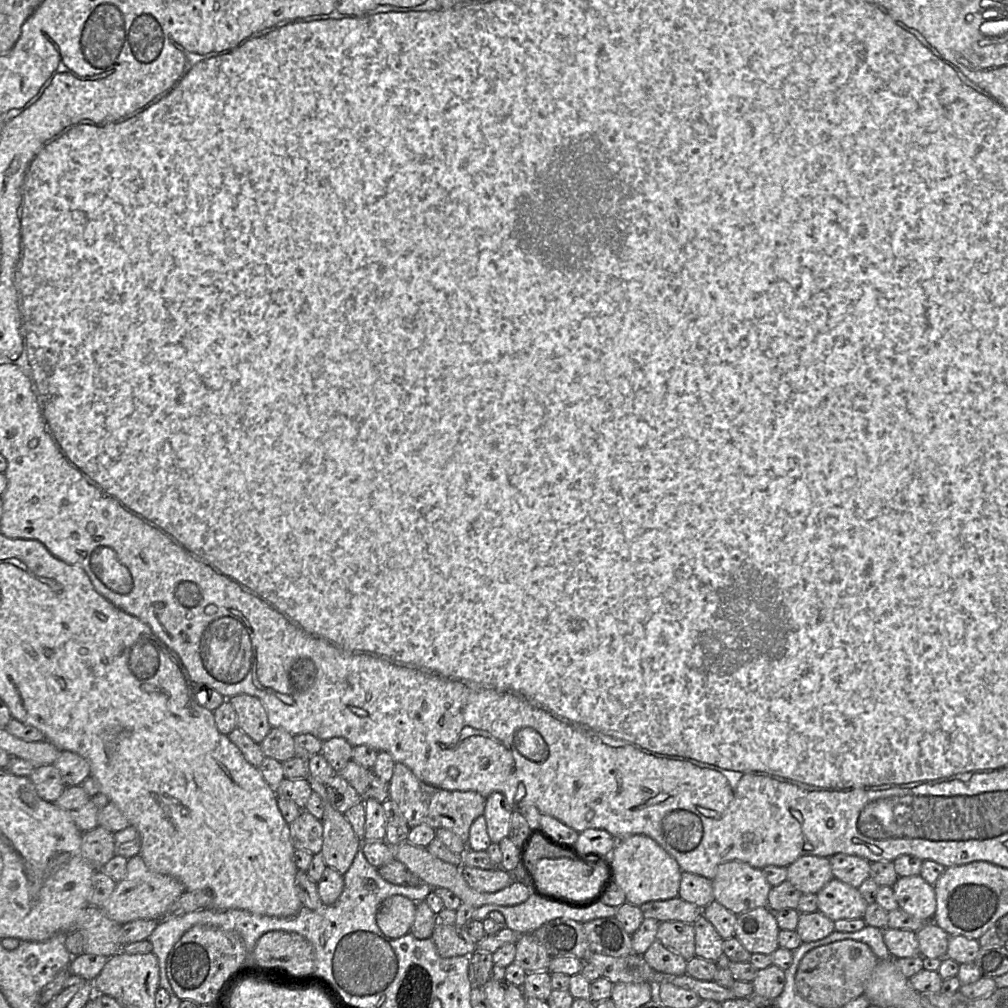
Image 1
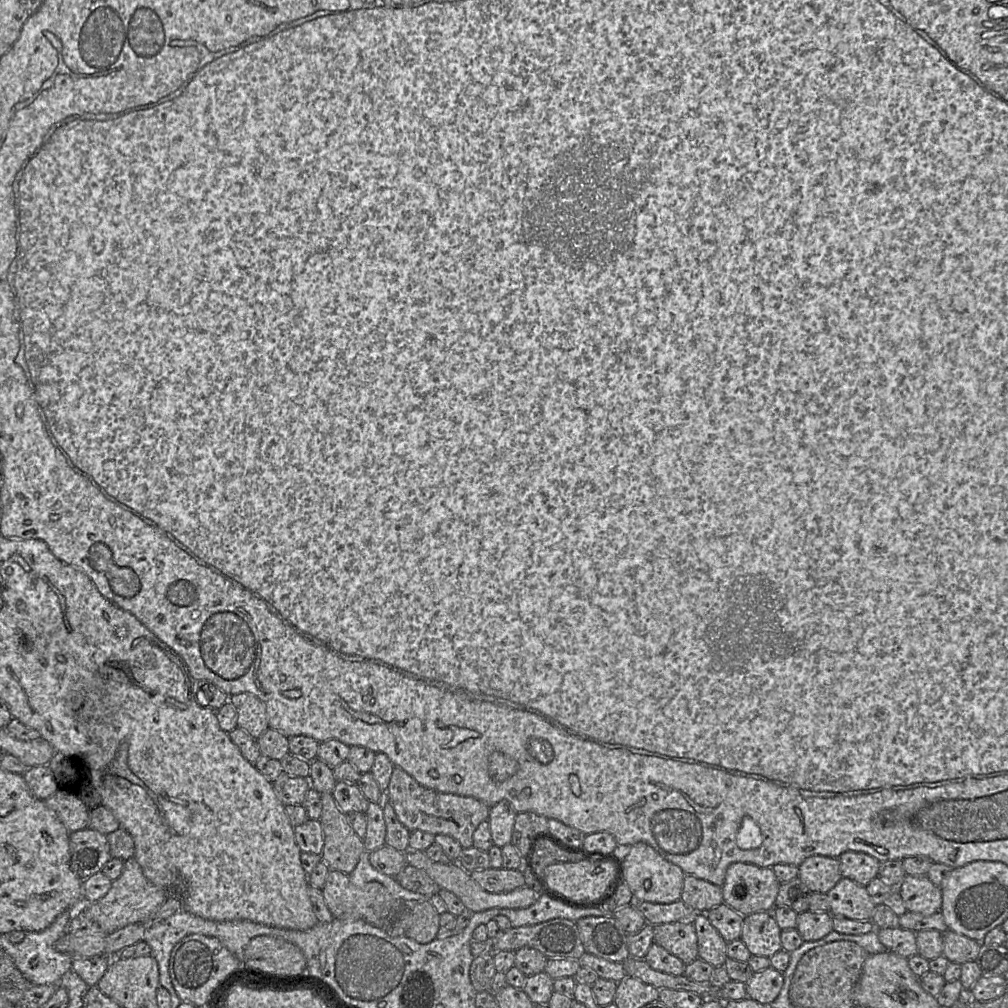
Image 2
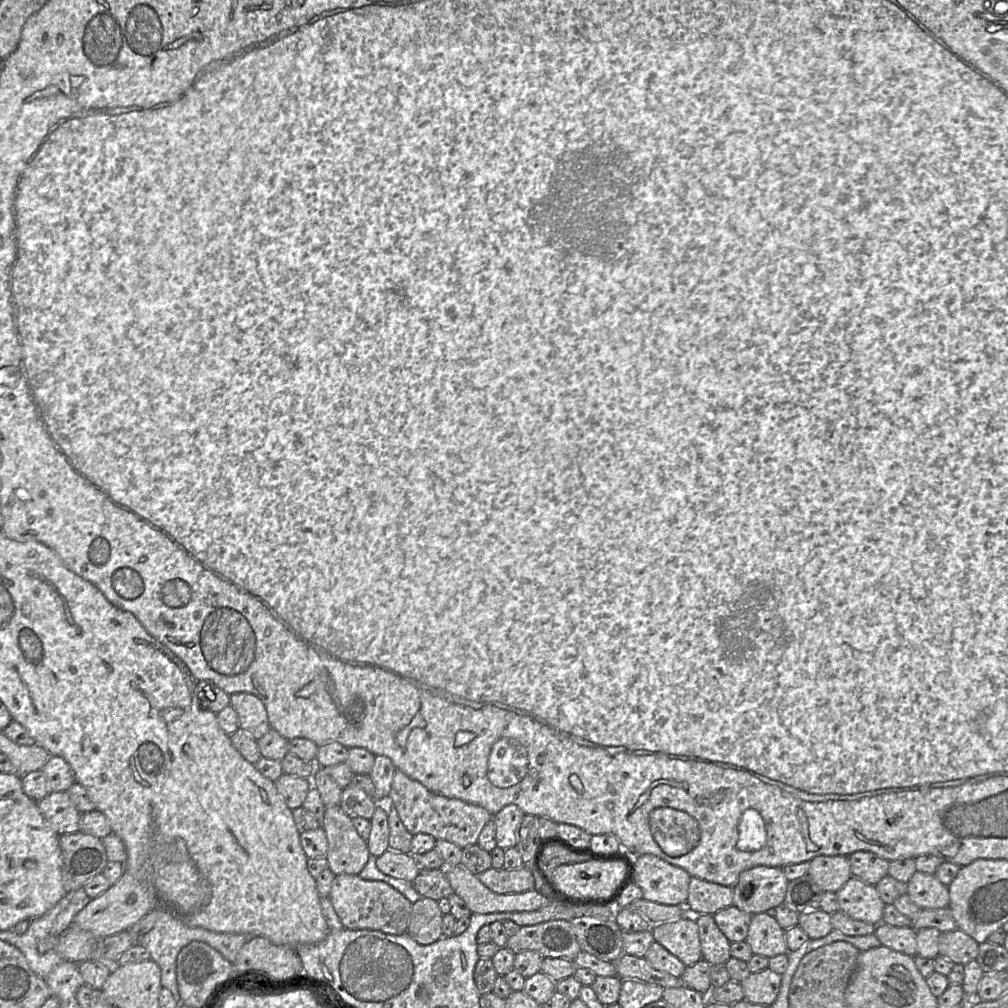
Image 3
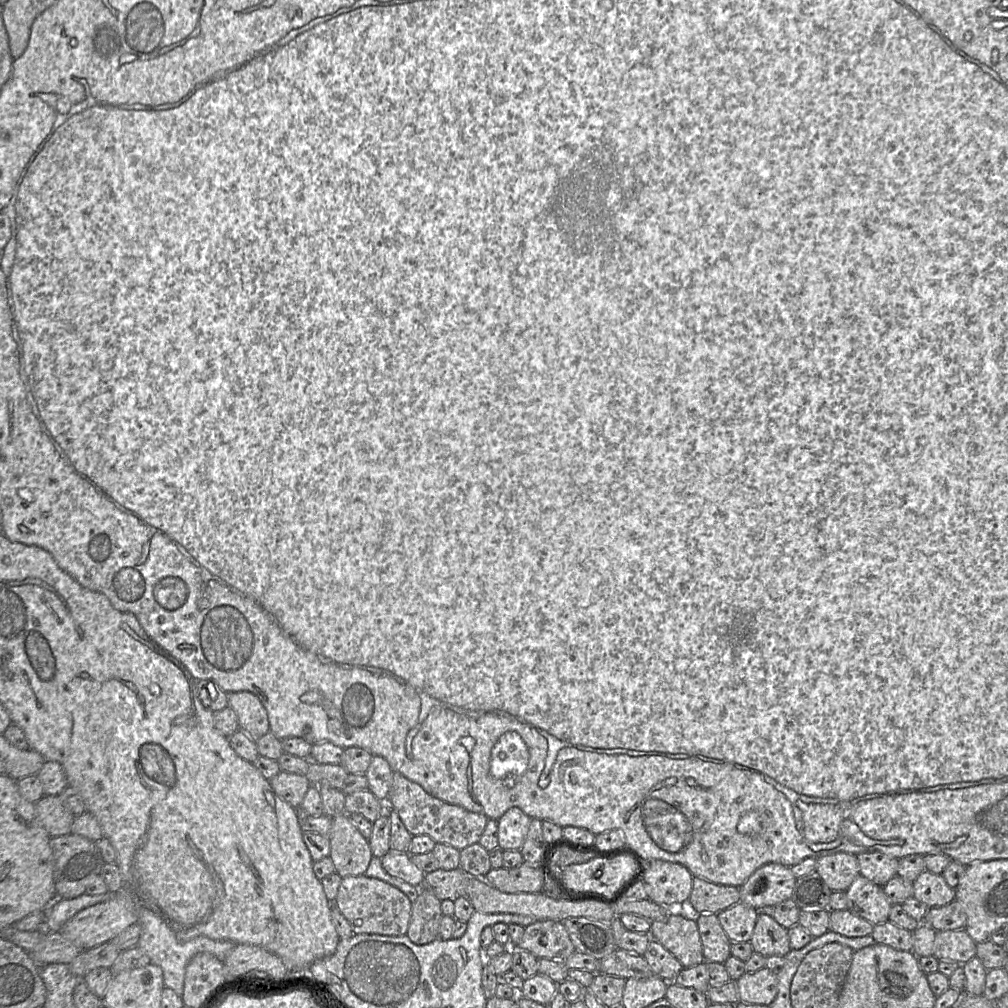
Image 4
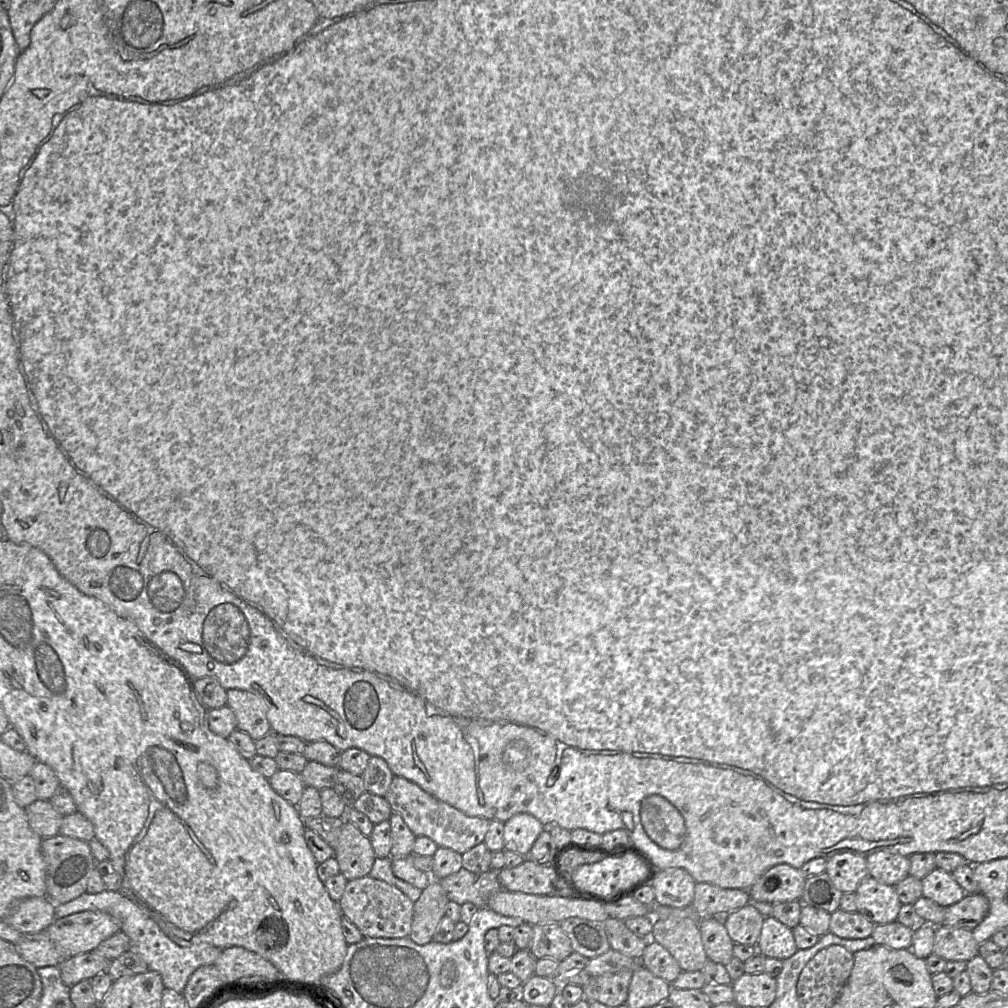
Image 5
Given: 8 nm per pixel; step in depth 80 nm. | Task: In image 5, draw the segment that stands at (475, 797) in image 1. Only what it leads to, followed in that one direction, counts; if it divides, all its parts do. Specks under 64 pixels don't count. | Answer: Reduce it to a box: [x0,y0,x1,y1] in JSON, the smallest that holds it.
[384,775,490,855]

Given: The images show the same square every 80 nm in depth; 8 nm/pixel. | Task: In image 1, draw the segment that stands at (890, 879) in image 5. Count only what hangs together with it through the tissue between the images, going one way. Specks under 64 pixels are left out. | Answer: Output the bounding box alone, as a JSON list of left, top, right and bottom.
[828,853,870,888]

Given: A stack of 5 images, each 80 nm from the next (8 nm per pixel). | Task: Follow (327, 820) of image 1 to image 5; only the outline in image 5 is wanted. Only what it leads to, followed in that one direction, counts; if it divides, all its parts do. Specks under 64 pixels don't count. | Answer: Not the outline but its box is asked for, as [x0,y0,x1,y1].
[333,820,376,881]

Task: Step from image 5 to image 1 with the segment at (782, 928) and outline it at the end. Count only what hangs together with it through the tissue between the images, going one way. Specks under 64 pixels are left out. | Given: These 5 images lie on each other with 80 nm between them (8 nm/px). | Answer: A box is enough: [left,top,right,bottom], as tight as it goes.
[734,907,779,955]

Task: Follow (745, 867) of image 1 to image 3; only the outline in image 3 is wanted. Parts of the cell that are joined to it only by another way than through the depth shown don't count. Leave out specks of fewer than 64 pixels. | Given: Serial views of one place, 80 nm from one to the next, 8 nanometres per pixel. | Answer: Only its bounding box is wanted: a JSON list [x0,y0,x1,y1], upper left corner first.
[732,866,788,915]

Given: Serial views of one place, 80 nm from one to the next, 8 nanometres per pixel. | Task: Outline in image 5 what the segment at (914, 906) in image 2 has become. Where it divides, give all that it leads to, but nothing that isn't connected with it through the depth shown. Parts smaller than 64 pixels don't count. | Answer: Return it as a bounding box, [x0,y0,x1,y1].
[921,868,966,908]

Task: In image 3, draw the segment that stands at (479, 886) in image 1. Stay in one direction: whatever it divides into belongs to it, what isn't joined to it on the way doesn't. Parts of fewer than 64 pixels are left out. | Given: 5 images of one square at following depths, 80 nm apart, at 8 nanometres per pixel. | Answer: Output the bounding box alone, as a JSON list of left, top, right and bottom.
[476,866,535,894]

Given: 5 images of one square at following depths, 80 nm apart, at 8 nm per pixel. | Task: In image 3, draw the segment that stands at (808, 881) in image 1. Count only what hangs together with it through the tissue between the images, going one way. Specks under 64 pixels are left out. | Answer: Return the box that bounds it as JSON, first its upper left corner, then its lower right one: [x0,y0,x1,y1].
[808,855,852,892]

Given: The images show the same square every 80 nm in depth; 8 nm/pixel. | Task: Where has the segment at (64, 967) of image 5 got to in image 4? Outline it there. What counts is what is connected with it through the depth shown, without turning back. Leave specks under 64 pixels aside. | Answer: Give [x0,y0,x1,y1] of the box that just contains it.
[70,942,121,979]

